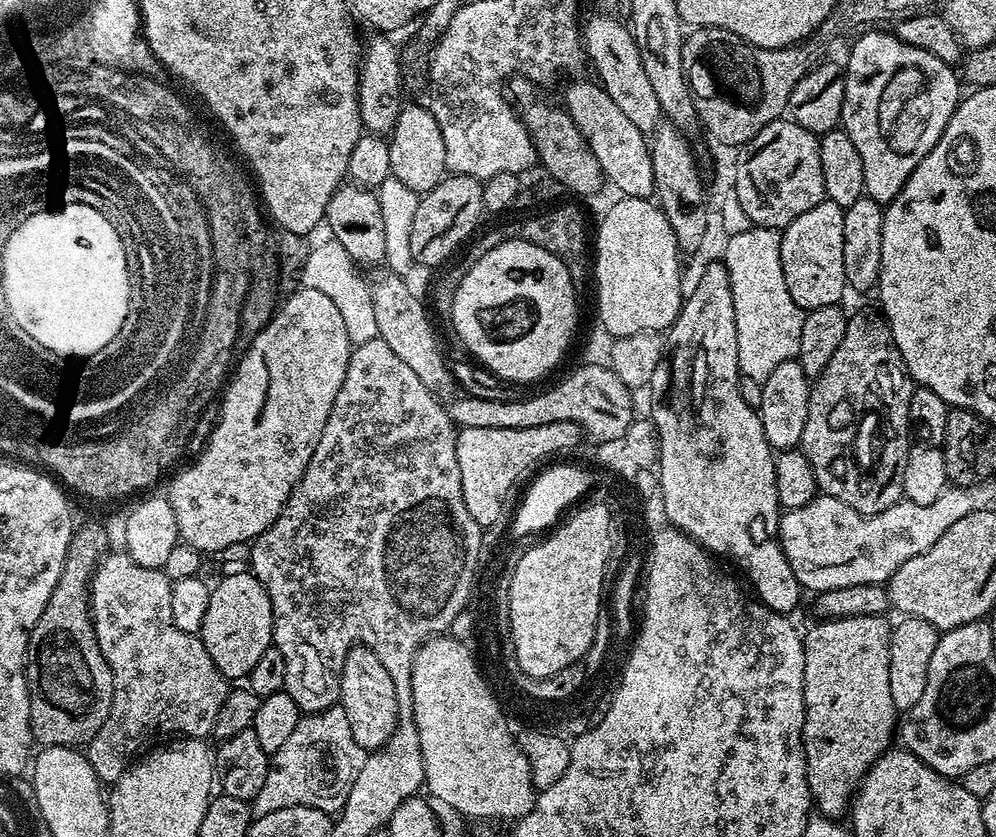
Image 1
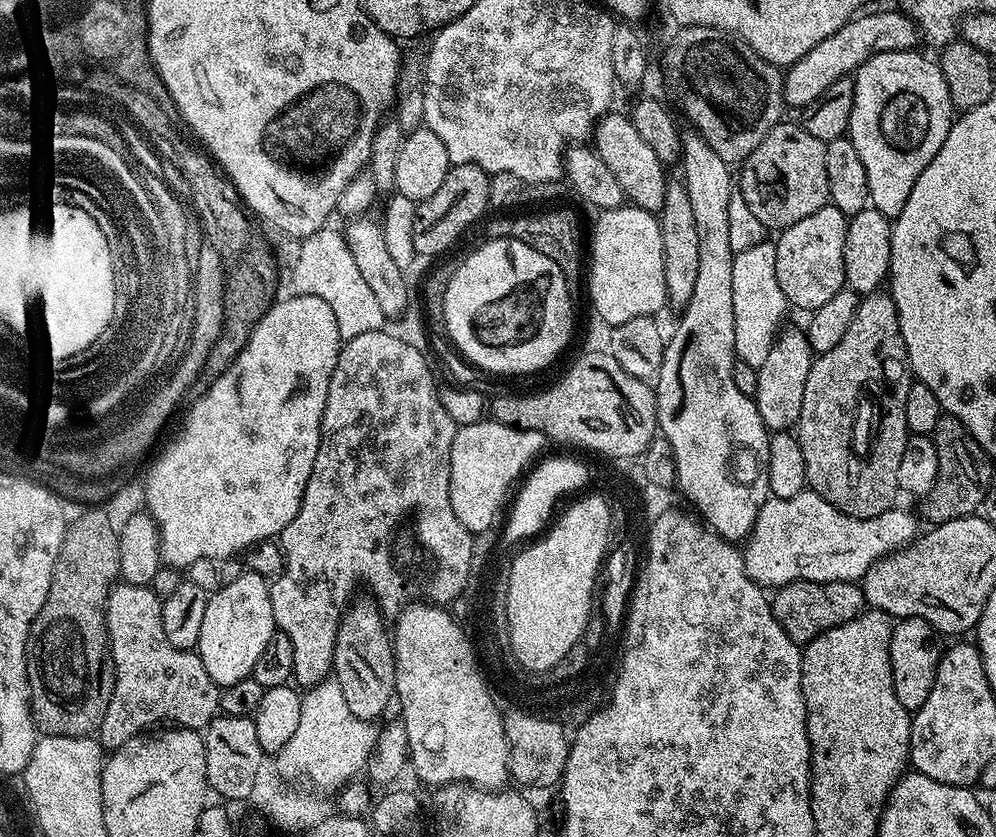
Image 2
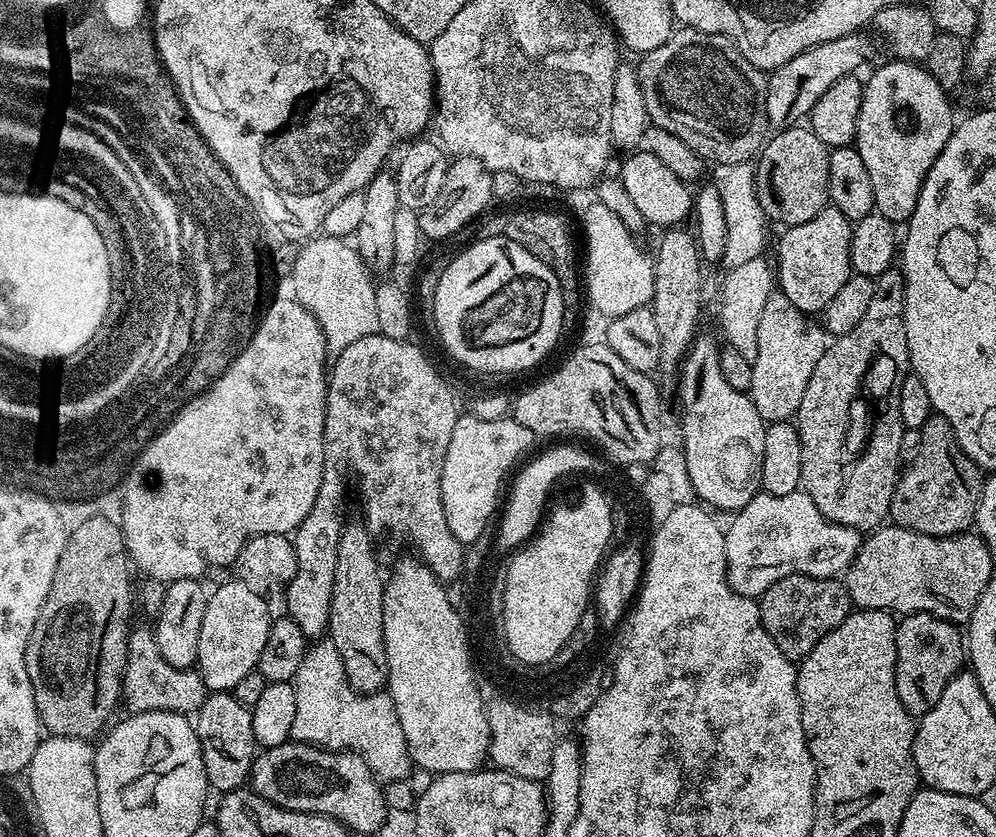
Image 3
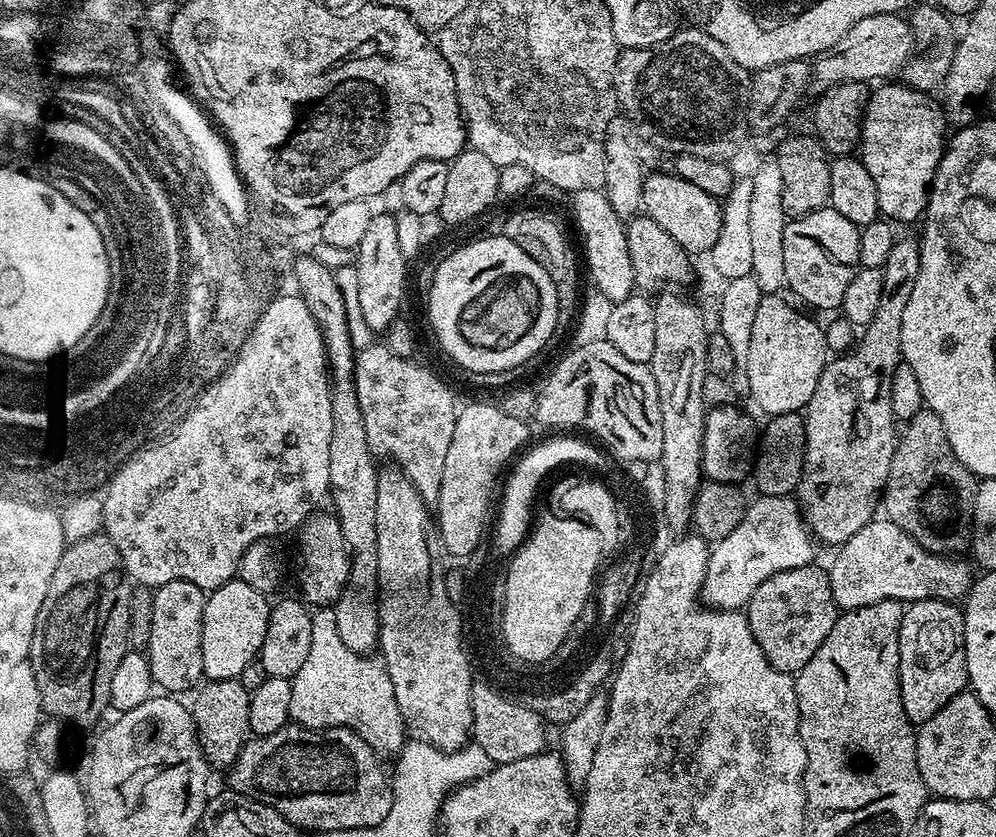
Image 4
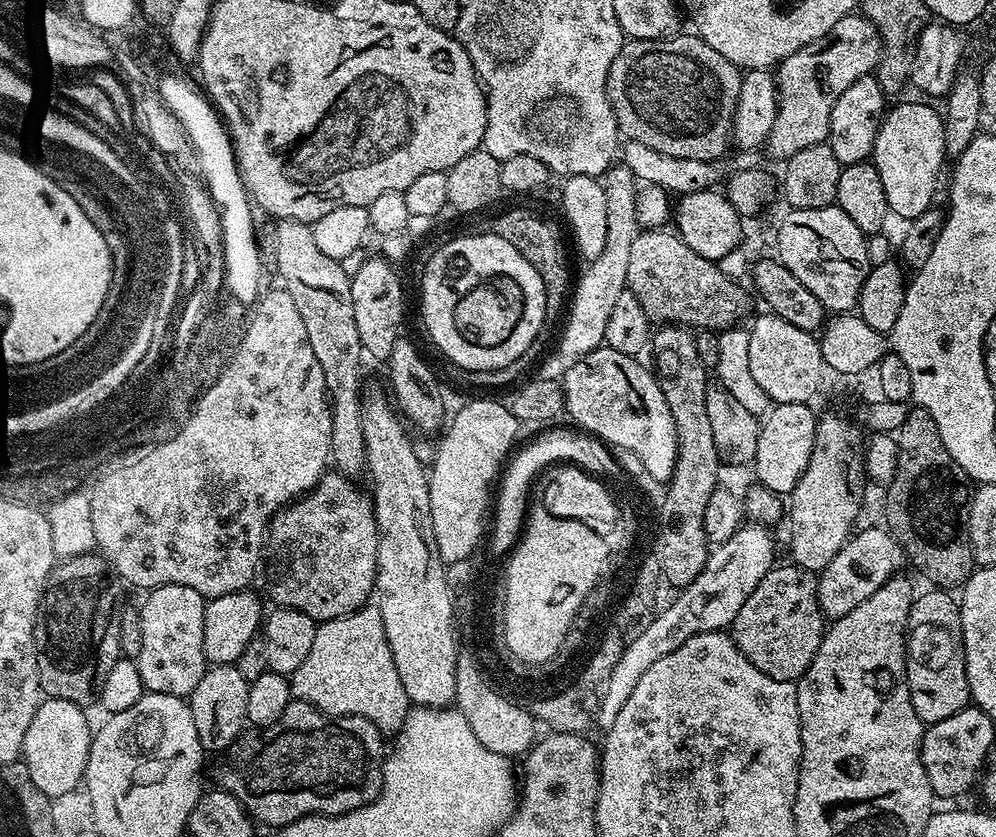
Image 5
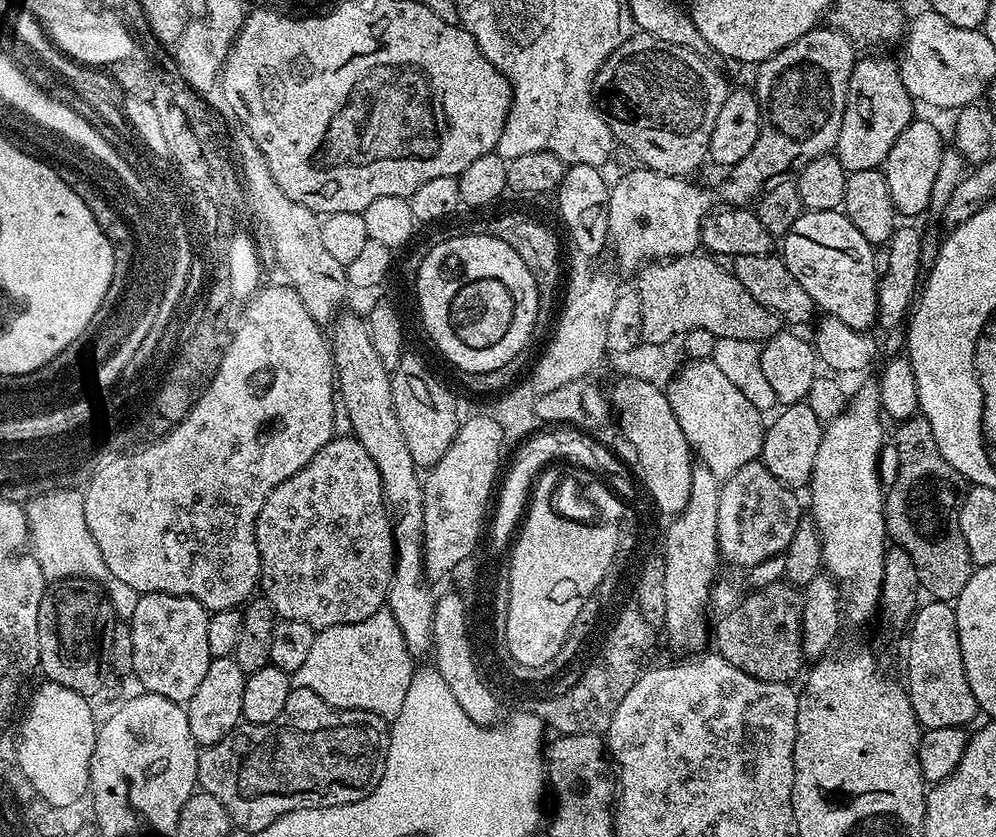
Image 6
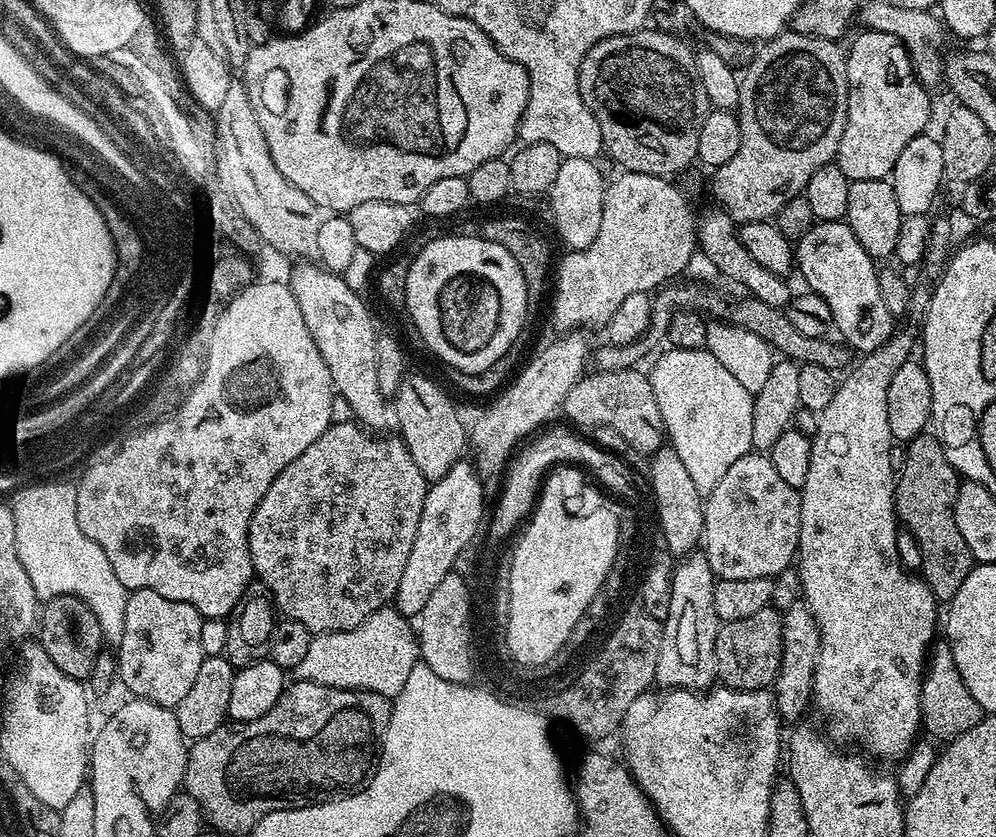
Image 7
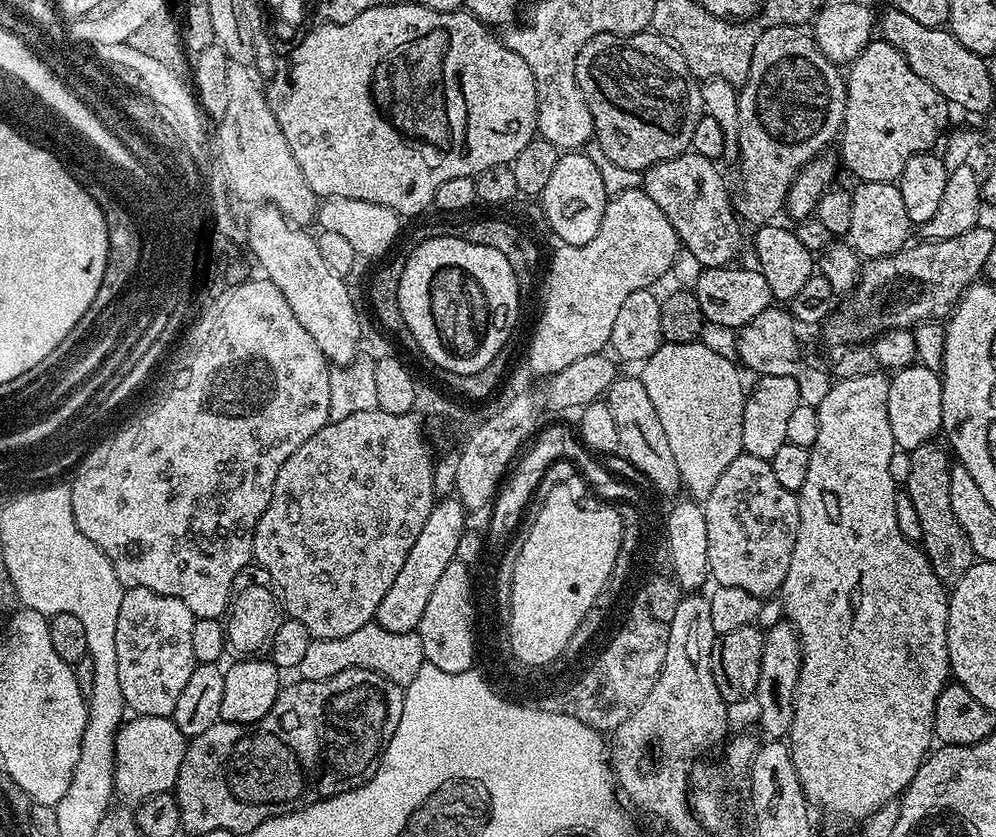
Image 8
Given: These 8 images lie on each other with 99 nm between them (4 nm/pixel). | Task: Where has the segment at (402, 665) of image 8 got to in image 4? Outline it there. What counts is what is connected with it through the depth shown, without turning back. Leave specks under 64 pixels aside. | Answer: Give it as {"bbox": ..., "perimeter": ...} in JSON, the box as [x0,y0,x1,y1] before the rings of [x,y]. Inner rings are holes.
{"bbox":[291,606,406,757],"perimeter":[[[320,606],[312,612],[310,631],[310,650],[298,674],[291,678],[291,723],[304,728],[349,728],[381,757],[395,757],[405,746],[406,725],[383,659],[350,650],[338,636],[336,614],[331,607]]]}

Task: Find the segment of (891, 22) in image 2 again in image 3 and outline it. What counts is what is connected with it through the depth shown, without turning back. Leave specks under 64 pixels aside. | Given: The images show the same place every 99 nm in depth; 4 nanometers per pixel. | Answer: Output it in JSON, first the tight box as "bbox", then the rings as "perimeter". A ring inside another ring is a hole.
{"bbox":[766,30,876,130],"perimeter":[[[864,30],[851,32],[842,38],[822,42],[810,50],[802,50],[798,58],[790,58],[790,62],[775,68],[768,76],[766,90],[769,125],[776,130],[797,127],[803,121],[800,119],[803,116],[805,119],[811,113],[814,102],[818,102],[818,98],[822,98],[822,94],[826,94],[826,90],[830,90],[830,86],[838,82],[838,78],[859,73],[859,68],[876,52],[871,38],[866,33]]]}

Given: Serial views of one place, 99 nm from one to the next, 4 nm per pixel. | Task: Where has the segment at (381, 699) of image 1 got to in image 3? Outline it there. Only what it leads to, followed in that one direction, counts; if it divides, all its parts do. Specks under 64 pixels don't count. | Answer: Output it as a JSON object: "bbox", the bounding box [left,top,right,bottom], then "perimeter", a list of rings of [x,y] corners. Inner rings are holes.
{"bbox":[326,523,388,694],"perimeter":[[[345,523],[340,531],[338,562],[334,562],[334,590],[326,632],[334,642],[346,670],[346,678],[355,692],[367,694],[381,691],[388,683],[386,642],[382,630],[382,606],[386,572],[376,561],[373,533],[363,523]]]}

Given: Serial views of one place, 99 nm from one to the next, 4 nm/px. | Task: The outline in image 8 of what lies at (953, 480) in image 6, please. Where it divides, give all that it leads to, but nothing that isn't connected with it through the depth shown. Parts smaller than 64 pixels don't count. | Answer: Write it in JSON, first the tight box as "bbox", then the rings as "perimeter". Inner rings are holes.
{"bbox":[906,442,977,586],"perimeter":[[[936,442],[923,444],[907,453],[906,491],[910,494],[910,502],[914,502],[914,511],[922,525],[922,538],[919,543],[928,555],[934,574],[938,574],[945,586],[955,586],[962,574],[966,574],[966,570],[970,570],[970,566],[977,563],[977,559],[970,546],[970,538],[966,538],[962,526],[958,526],[958,518],[954,518],[954,509],[950,506],[950,470],[953,461],[949,453],[943,447],[940,449],[938,445]]]}

